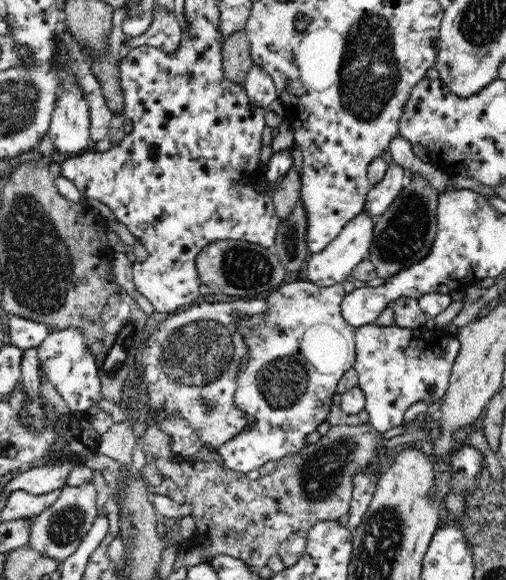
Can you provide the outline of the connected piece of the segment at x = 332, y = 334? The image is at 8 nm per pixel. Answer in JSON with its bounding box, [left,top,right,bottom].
[217,280,356,474]

